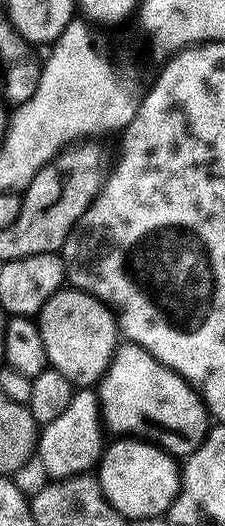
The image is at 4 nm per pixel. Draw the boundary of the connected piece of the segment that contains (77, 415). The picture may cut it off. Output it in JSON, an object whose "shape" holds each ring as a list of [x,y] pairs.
{"shape":[[[91,388],[74,391],[64,413],[44,425],[36,441],[36,457],[49,474],[48,477],[62,480],[90,471],[99,462],[105,448],[101,430],[98,393]]]}

